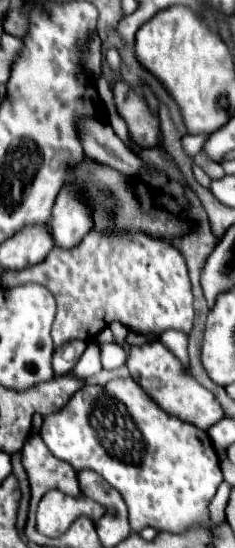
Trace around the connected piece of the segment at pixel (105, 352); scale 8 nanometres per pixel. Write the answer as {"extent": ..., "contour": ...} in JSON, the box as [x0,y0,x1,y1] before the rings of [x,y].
{"extent":[94,339,126,369],"contour":[[[94,339],[100,349],[100,359],[104,369],[118,369],[120,365],[126,363],[126,351],[120,345],[114,343],[102,343],[100,339]]]}

